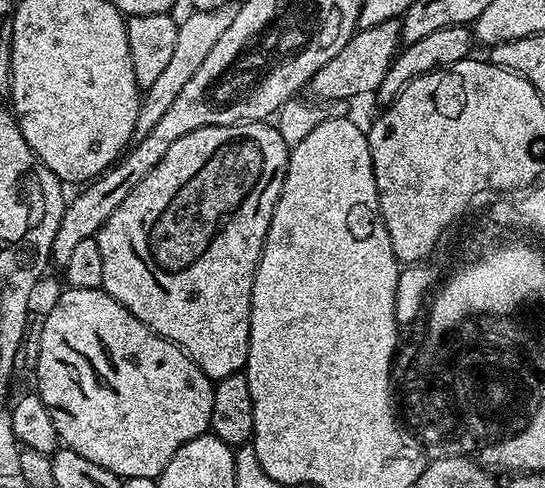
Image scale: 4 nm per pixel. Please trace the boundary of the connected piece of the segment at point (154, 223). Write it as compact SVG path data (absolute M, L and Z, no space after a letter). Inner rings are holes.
M268 121L259 123L235 123L234 125L218 125L217 127L203 127L186 133L186 137L178 137L174 145L170 145L166 157L138 181L138 189L110 213L110 217L100 226L94 238L98 241L98 249L102 252L102 290L110 297L114 297L142 325L146 325L156 335L168 339L174 346L185 351L206 373L206 377L213 381L225 379L231 375L239 375L248 365L248 346L250 345L250 313L252 312L252 290L254 289L254 277L256 266L260 260L260 254L266 241L266 233L270 229L270 221L274 209L278 205L278 197L282 193L282 185L288 168L288 152L290 147L282 139L282 133L276 125Z

